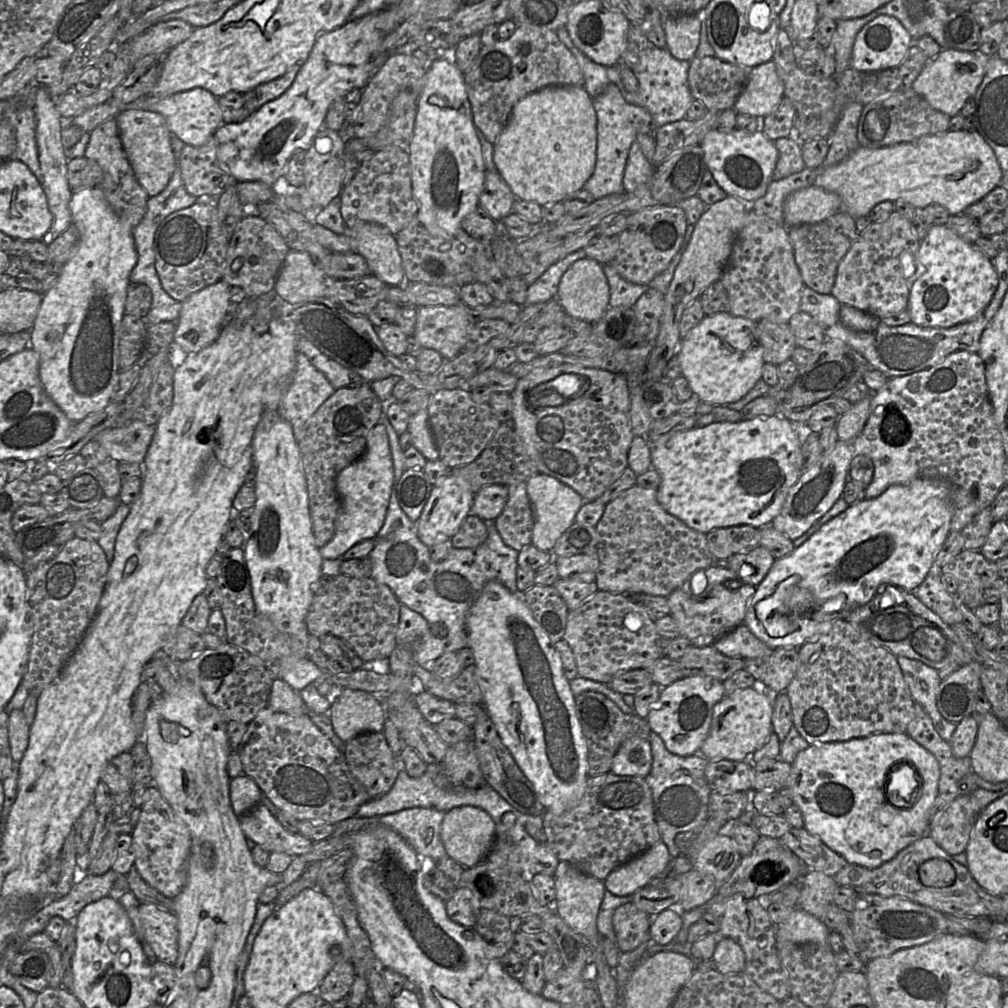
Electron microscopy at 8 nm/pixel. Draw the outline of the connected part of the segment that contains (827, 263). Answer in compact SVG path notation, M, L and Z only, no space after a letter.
M838 211L818 223L787 228L794 250L795 262L801 272L804 284L817 293L831 294L839 263L859 236L855 218L843 211Z

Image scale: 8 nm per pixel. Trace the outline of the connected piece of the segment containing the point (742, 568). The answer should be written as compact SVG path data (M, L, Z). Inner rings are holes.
M762 545L736 553L728 559L728 568L743 582L757 587L766 577L775 558Z

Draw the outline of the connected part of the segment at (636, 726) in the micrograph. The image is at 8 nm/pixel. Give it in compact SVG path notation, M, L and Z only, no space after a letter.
M584 691L575 696L577 716L587 743L588 775L610 772L613 758L624 741L631 737L649 739L651 732L646 718L637 714L625 714L605 695L596 691Z

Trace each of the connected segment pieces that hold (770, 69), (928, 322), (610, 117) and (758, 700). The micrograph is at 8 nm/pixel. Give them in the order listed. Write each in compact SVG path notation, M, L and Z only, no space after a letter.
M771 59L748 69L746 85L737 97L733 109L737 113L765 117L779 106L783 97L784 84Z
M945 225L931 226L920 242L917 259L921 271L910 290L908 311L910 322L918 326L949 328L973 320L997 289L998 275L991 261Z
M614 83L608 84L601 94L593 98L593 105L597 120L596 164L583 188L597 200L625 191L623 176L631 145L637 140L638 133L654 134L654 123L649 112L643 107L628 103Z
M757 683L755 686L725 695L713 707L711 727L699 754L707 760L749 760L772 733L772 714L773 704L768 696L757 688Z

